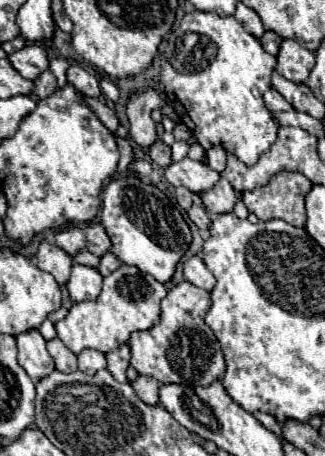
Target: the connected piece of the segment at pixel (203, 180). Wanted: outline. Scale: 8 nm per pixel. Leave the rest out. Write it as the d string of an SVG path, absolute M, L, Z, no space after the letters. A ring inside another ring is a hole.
M185 157L165 167L165 179L173 187L187 187L193 193L199 193L211 189L219 181L219 173L201 161L193 161Z

